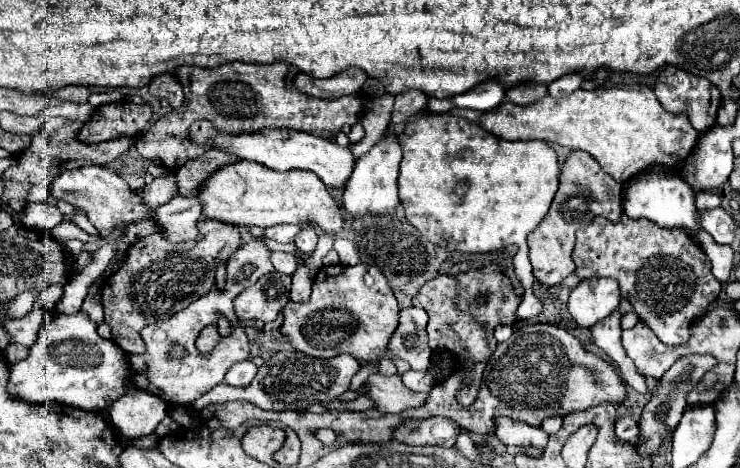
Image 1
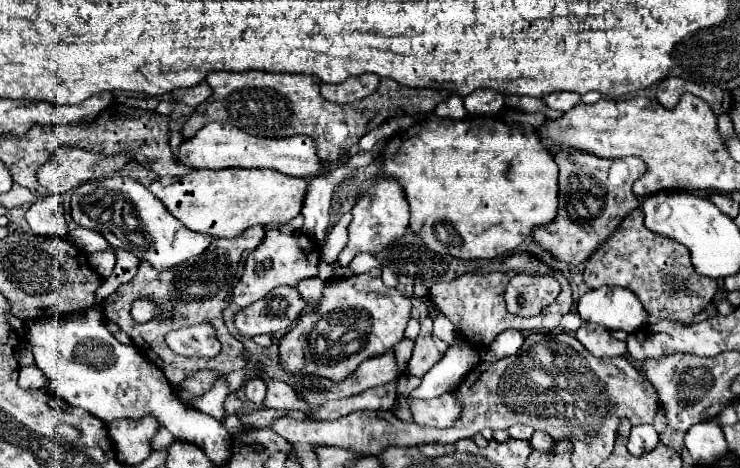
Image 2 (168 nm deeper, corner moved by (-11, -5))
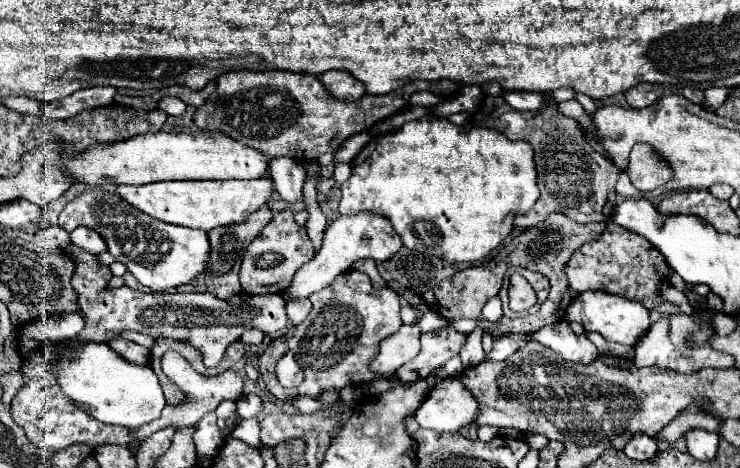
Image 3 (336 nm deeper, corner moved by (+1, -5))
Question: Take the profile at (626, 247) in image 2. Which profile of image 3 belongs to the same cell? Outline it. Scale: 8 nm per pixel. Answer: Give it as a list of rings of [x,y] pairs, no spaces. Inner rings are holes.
[[[608,222],[606,230],[596,240],[586,242],[578,250],[574,250],[572,258],[564,266],[564,274],[568,286],[578,294],[586,290],[622,294],[630,300],[642,302],[648,310],[654,310],[664,304],[660,300],[660,284],[668,280],[668,266],[664,256],[646,238],[624,230],[622,226],[616,226],[612,222]]]

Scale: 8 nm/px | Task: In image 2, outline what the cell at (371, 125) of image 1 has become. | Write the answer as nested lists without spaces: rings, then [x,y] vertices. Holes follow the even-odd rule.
[[[228,168],[198,170],[186,176],[162,176],[150,184],[150,190],[186,228],[214,238],[232,238],[254,224],[286,224],[300,216],[308,182],[304,178],[286,176],[274,170]]]

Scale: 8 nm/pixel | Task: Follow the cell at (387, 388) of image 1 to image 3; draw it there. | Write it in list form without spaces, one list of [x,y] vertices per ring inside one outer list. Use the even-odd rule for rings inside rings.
[[[458,378],[440,380],[416,410],[414,418],[422,428],[436,432],[458,432],[476,422],[480,414],[476,398]]]

